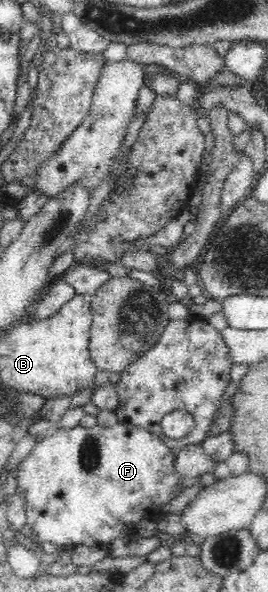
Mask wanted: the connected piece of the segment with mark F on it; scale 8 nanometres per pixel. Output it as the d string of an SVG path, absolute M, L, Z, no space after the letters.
M117 423L109 427L97 425L93 427L75 426L71 429L54 428L52 434L49 436L45 435L43 439L36 441L34 448L16 467L16 493L23 494L25 504L27 504L26 524L33 528L34 534L43 542L49 542L55 545L67 545L69 547L80 544L87 547L103 546L104 544L109 546L111 545L111 541L116 538L123 538L125 535L129 535L129 526L137 527L137 524L143 518L150 517L155 519L157 513L160 513L163 518L167 517L163 513L162 507L170 503L183 489L180 485L178 486L179 480L182 477L175 471L176 453L177 449L172 449L168 445L165 445L154 433L146 429L141 429L132 423Z

